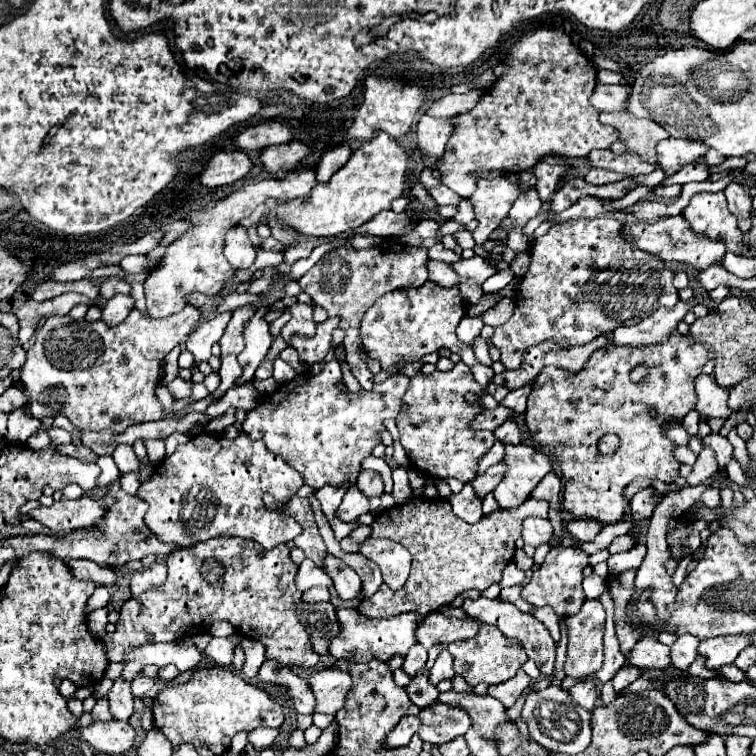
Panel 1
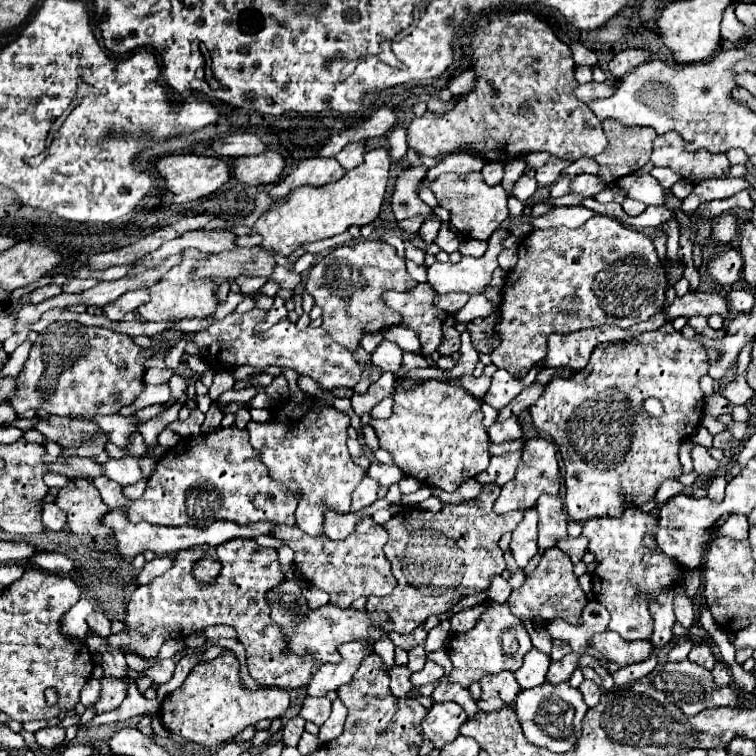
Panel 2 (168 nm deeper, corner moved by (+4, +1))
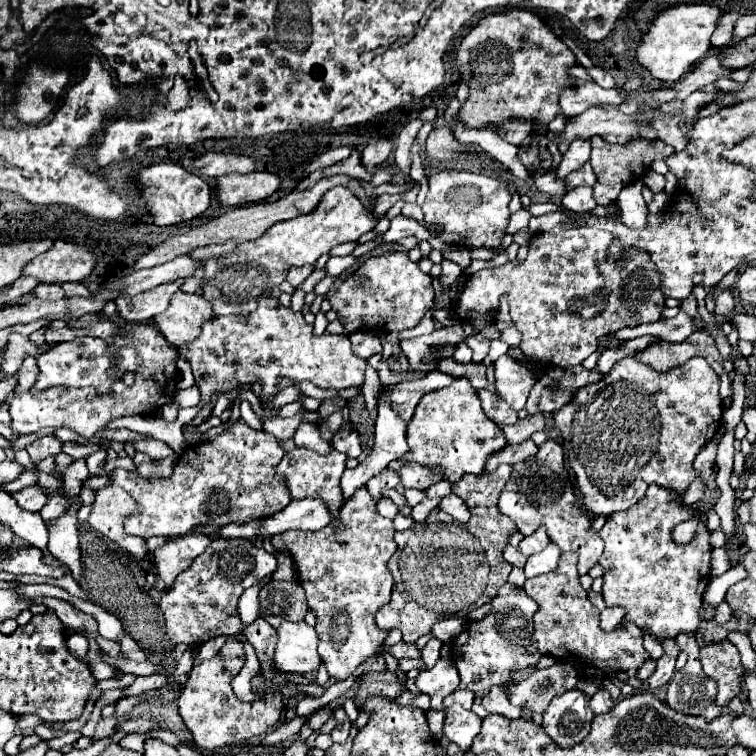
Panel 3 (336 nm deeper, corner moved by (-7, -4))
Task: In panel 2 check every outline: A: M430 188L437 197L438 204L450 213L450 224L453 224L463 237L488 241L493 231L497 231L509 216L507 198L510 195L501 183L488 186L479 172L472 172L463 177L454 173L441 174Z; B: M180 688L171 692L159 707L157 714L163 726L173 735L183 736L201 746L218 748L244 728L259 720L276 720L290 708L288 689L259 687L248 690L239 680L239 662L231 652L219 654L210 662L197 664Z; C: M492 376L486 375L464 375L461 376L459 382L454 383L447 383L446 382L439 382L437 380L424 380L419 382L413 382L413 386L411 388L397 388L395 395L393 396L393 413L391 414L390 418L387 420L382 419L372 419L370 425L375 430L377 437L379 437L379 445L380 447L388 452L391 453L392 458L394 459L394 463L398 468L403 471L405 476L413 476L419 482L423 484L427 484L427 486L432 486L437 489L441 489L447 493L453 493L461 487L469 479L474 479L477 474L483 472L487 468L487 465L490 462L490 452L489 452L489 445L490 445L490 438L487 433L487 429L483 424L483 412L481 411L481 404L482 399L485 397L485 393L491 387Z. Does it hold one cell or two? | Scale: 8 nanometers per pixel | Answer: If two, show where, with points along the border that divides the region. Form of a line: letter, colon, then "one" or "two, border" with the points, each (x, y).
A: one
B: one
C: two, border (459, 382), (462, 387), (481, 401)

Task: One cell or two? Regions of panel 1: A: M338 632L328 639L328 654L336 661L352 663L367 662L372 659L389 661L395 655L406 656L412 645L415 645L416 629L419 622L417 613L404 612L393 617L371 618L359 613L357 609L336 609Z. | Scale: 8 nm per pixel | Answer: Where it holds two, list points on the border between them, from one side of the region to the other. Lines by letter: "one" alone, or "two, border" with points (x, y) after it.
A: one

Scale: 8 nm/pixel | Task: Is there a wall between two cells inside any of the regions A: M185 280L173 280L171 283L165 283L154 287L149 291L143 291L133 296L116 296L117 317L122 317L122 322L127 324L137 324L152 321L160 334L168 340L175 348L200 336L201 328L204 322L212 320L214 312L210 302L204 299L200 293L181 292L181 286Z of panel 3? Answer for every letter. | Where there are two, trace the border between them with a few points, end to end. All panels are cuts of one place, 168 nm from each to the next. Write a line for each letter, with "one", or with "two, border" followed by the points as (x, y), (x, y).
A: two, border (179, 291), (169, 299), (167, 306), (152, 320)

